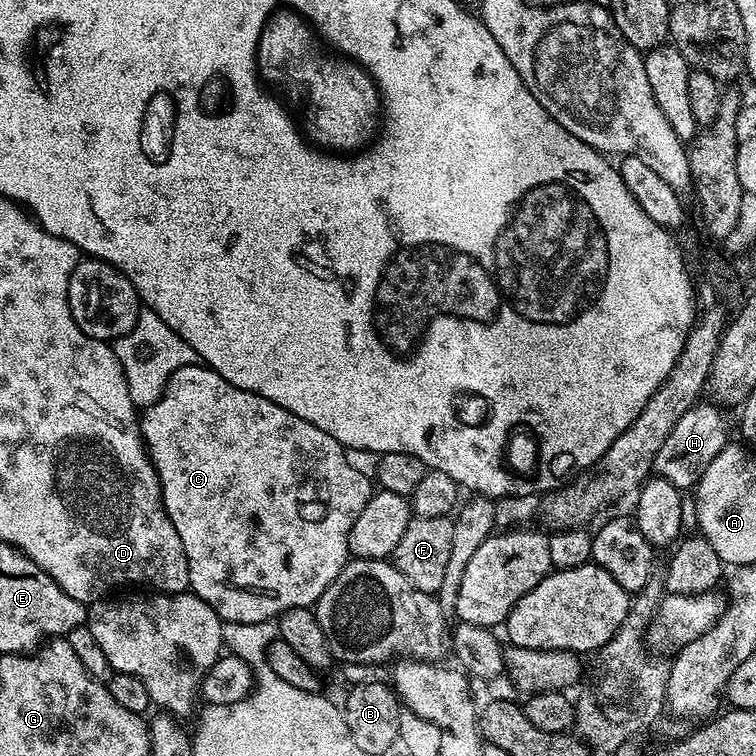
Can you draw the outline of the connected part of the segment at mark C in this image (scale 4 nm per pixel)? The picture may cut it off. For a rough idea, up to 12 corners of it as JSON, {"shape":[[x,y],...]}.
{"shape":[[200,362],[138,423],[189,589],[312,608],[374,494]]}

